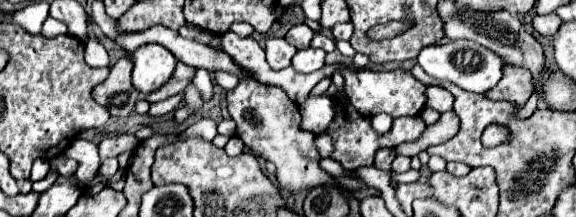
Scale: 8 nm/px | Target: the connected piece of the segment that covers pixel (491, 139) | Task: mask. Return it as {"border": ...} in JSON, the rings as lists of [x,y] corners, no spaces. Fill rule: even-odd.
{"border":[[[490,125],[482,134],[481,141],[485,147],[498,147],[510,139],[509,131],[504,125]]]}

